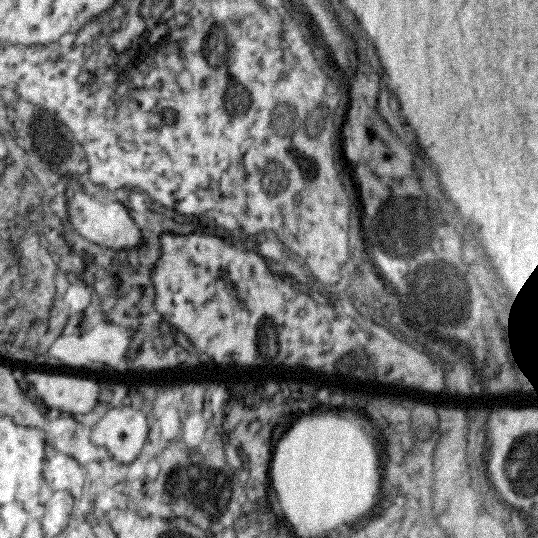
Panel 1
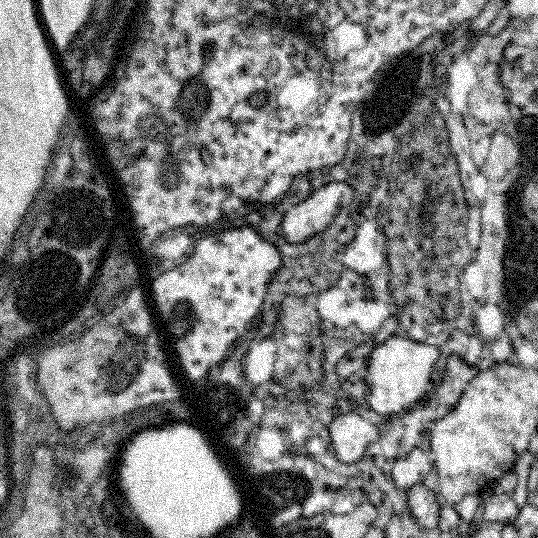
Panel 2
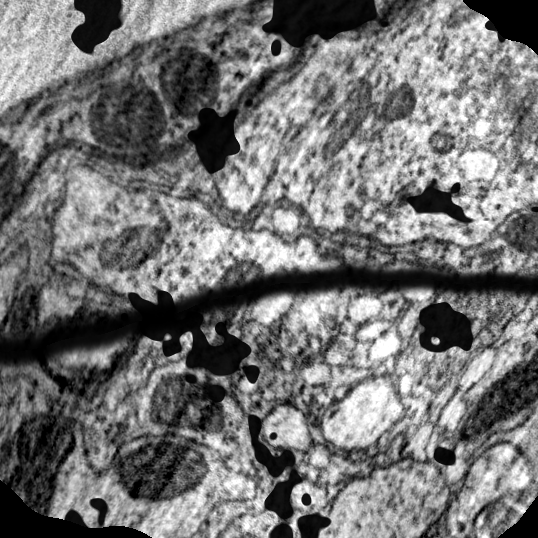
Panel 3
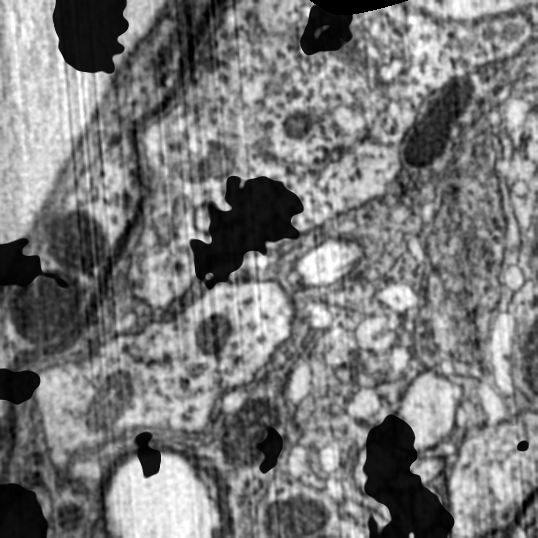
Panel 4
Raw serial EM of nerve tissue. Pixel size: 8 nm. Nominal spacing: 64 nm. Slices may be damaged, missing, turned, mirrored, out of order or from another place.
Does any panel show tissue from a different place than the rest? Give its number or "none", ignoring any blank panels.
none

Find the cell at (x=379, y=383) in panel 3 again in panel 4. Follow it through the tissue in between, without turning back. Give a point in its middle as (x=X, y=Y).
(x=427, y=415)

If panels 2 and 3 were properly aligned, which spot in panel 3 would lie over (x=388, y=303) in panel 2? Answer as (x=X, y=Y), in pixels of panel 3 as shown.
(x=407, y=339)

